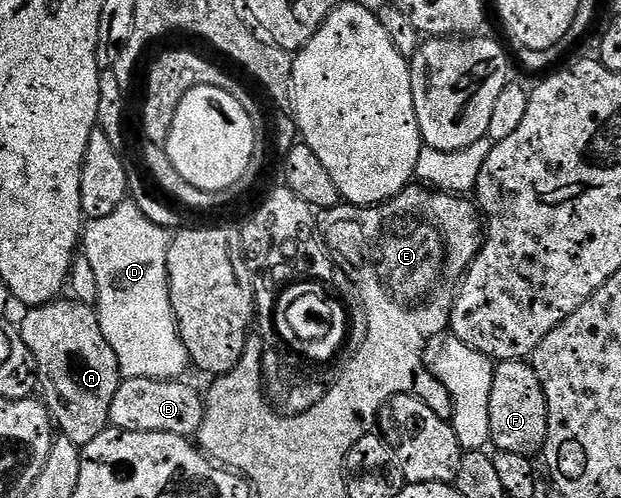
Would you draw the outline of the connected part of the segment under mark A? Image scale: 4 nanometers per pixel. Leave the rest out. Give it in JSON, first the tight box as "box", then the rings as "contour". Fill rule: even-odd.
{"box":[18,297,121,449],"contour":[[[60,297],[40,307],[32,307],[26,314],[18,328],[35,361],[37,387],[41,392],[42,402],[46,403],[58,434],[69,437],[69,441],[73,441],[81,449],[86,443],[93,441],[93,437],[108,430],[111,422],[109,405],[113,405],[113,393],[117,393],[121,382],[117,353],[113,353],[113,345],[105,341],[98,310],[90,303],[80,303],[74,297]]]}

